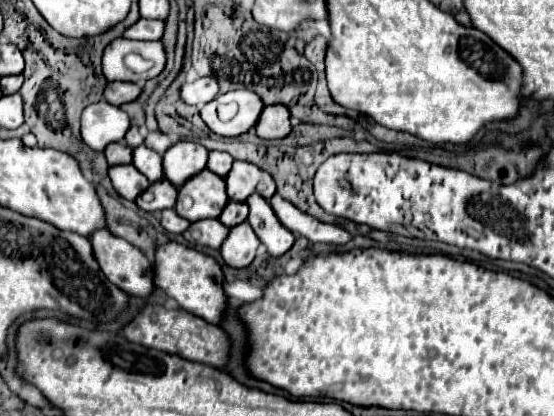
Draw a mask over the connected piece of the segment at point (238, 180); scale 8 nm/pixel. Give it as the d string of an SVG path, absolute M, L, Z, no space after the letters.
M234 161L226 177L226 193L232 201L246 201L252 193L258 191L262 183L264 183L264 199L270 199L276 193L276 185L270 173L246 161Z

